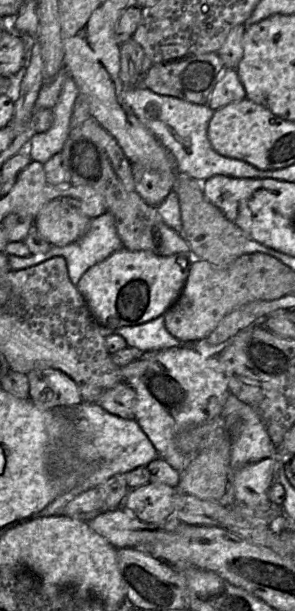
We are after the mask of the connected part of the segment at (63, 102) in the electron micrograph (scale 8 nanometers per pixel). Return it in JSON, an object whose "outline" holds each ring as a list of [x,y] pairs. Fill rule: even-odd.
{"outline":[[[68,74],[58,101],[52,108],[54,120],[51,127],[45,132],[34,134],[29,141],[27,153],[32,161],[44,164],[62,150],[71,130],[70,122],[78,95],[77,85]]]}

